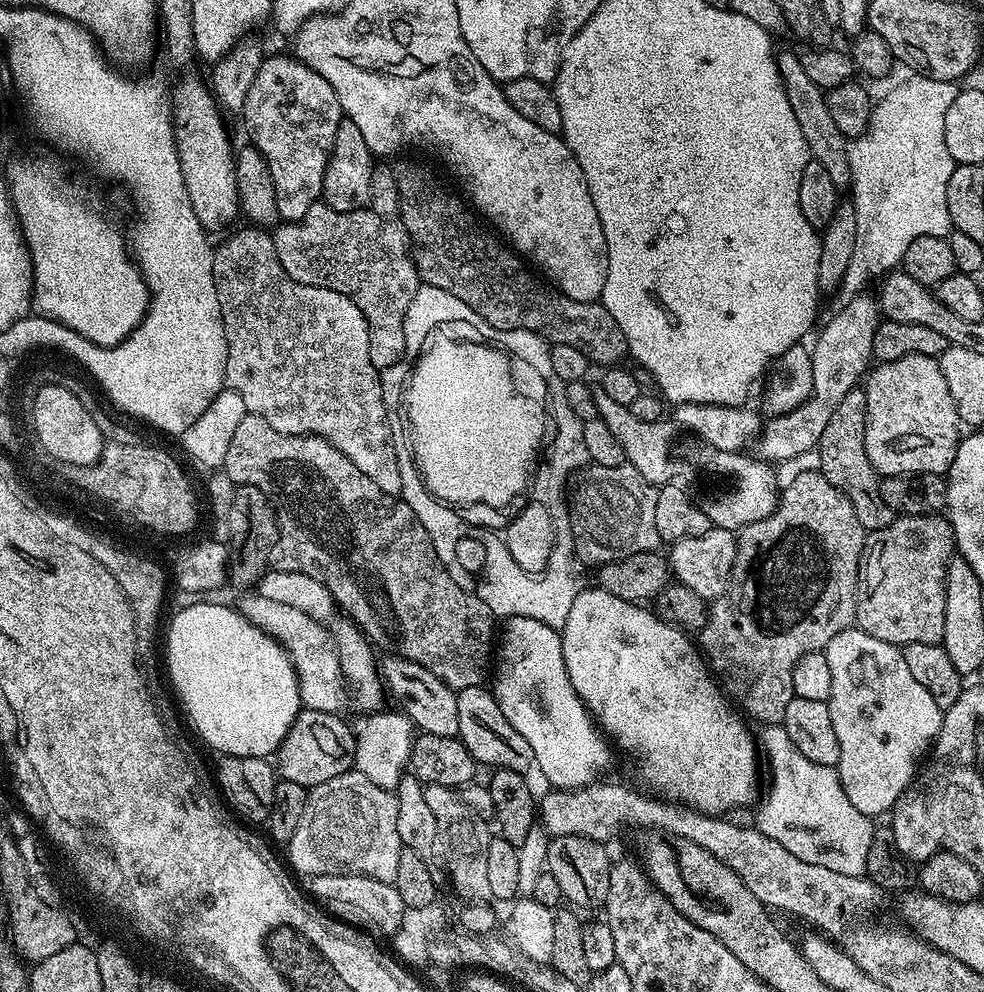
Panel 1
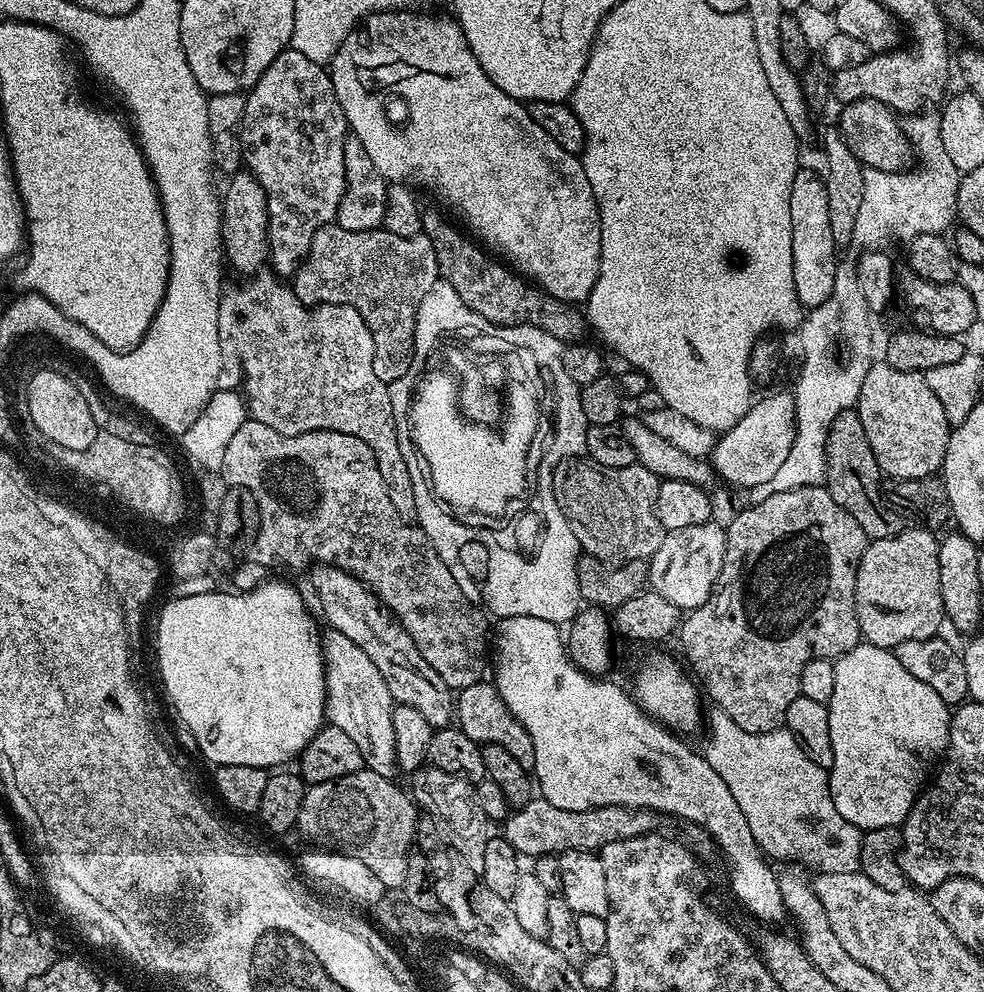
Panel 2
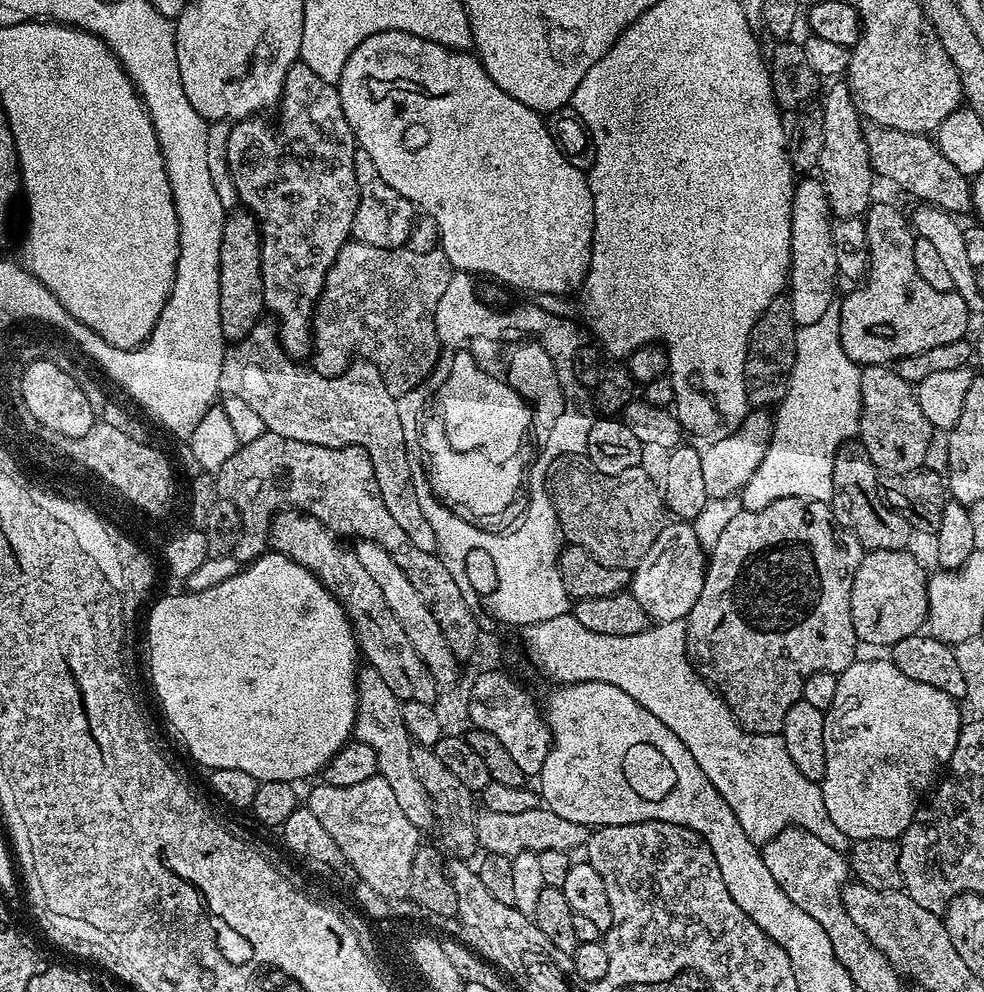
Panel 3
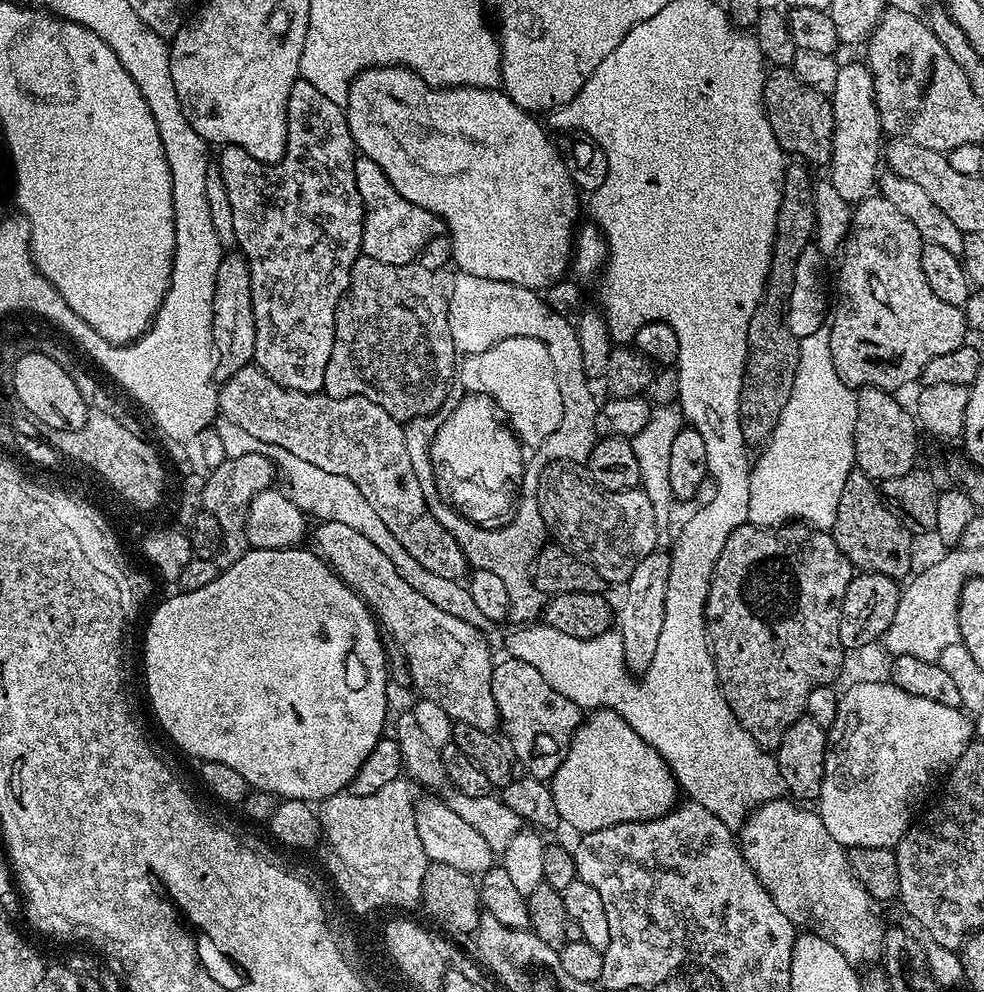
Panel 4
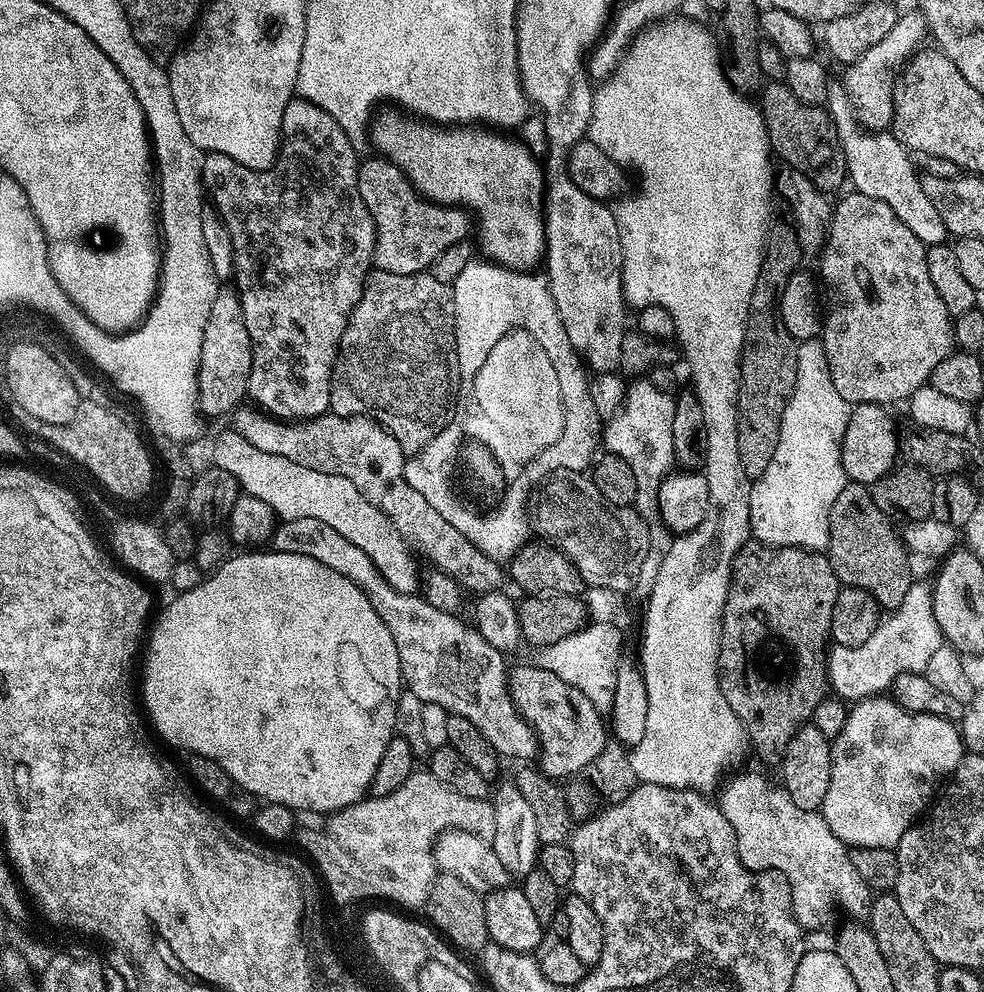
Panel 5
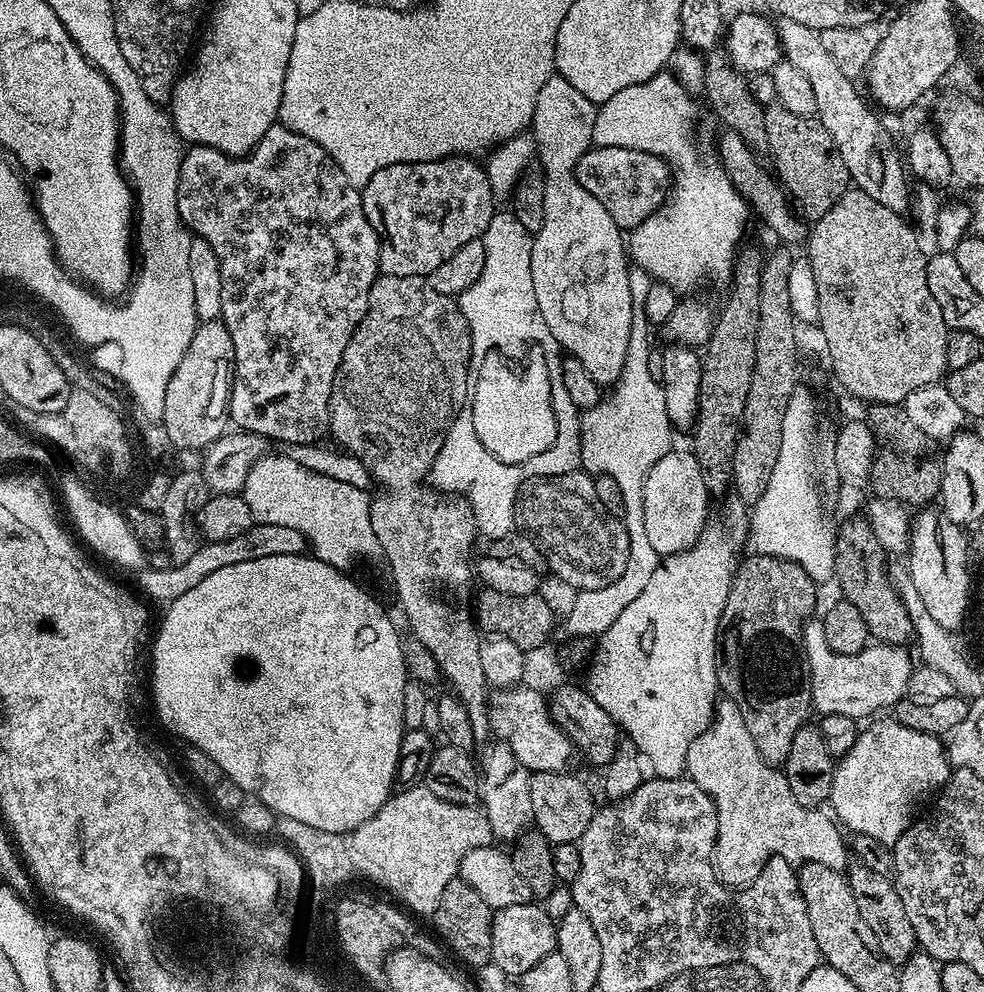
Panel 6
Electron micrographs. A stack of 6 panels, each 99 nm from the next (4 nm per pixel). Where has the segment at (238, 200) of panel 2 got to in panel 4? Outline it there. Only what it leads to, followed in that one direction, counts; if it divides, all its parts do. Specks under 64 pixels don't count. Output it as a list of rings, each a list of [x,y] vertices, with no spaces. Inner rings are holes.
[[[228,250],[220,257],[218,274],[214,278],[214,302],[212,303],[212,351],[214,376],[223,382],[238,370],[251,365],[256,345],[254,306],[250,294],[250,266],[239,251]]]

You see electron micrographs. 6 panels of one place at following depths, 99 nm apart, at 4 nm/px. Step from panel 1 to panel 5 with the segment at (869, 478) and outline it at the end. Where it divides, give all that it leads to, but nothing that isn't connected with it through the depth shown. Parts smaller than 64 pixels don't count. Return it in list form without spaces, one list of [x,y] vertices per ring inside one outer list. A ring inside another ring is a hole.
[[[860,482],[844,485],[842,494],[834,498],[828,519],[826,555],[841,585],[866,590],[884,610],[898,607],[914,582],[909,550],[901,533],[892,529],[891,522],[889,513],[878,510],[871,491]]]

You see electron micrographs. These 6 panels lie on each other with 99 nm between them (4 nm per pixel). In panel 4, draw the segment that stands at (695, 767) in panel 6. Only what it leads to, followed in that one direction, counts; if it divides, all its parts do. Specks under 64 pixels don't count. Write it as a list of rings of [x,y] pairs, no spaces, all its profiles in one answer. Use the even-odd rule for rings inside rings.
[[[788,798],[771,800],[760,805],[745,819],[738,829],[738,847],[750,870],[762,882],[762,886],[772,896],[778,910],[805,916],[809,920],[811,931],[826,938],[854,966],[872,966],[881,959],[884,952],[885,925],[880,925],[878,917],[872,913],[874,900],[866,889],[859,884],[858,878],[848,868],[848,853],[844,845],[830,838],[830,830],[820,821],[815,811],[807,812],[807,807]]]

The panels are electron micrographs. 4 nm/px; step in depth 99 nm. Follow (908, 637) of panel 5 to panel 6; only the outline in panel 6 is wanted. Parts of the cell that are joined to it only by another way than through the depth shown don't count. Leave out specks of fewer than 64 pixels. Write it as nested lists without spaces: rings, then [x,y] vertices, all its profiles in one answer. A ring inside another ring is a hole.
[[[809,619],[804,626],[802,651],[808,669],[813,709],[820,716],[846,714],[858,722],[879,708],[895,709],[896,703],[905,699],[908,679],[914,667],[908,650],[899,644],[872,642],[856,656],[843,656],[826,646],[823,619]]]

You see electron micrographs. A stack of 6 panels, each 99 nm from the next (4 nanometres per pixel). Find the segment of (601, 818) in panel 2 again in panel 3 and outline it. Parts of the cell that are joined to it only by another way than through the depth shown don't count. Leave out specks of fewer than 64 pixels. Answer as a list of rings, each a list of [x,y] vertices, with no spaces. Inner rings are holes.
[[[547,806],[526,810],[523,814],[494,814],[483,810],[475,813],[476,839],[485,853],[493,852],[509,858],[520,852],[541,852],[542,850],[562,850],[571,853],[572,848],[583,849],[587,845],[590,828],[587,824],[569,822],[558,818]]]

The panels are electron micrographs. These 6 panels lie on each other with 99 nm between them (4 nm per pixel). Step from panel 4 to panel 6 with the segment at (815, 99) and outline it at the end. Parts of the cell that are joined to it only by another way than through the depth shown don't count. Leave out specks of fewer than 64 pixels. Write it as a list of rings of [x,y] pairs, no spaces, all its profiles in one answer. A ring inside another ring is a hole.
[[[779,102],[764,108],[767,137],[769,146],[767,151],[772,154],[772,160],[775,165],[774,171],[776,179],[784,185],[785,192],[794,201],[794,207],[805,221],[815,222],[822,218],[822,214],[826,214],[826,210],[830,210],[830,206],[834,206],[834,202],[838,202],[838,198],[842,198],[842,194],[846,194],[850,187],[848,179],[848,171],[846,170],[846,162],[842,162],[842,154],[838,154],[838,150],[832,147],[832,139],[826,130],[826,126],[822,126],[816,116],[803,116],[802,114],[793,114],[791,110],[786,110]]]

